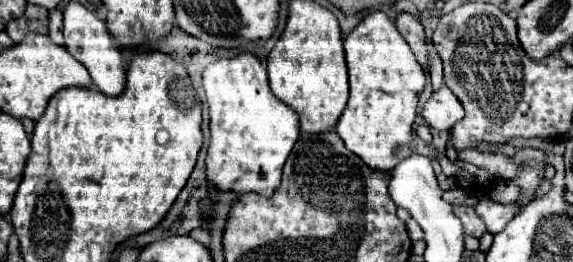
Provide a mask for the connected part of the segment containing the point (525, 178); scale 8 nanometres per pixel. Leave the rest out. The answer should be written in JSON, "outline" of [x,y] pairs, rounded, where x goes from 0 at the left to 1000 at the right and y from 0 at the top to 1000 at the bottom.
{"outline":[[[914,561],[908,569],[908,584],[897,599],[904,622],[914,622],[908,645],[908,668],[897,683],[904,698],[904,714],[914,729],[914,744],[904,760],[904,775],[921,775],[932,760],[932,729],[942,698],[942,683],[949,683],[949,576],[928,569],[928,561]]]}

